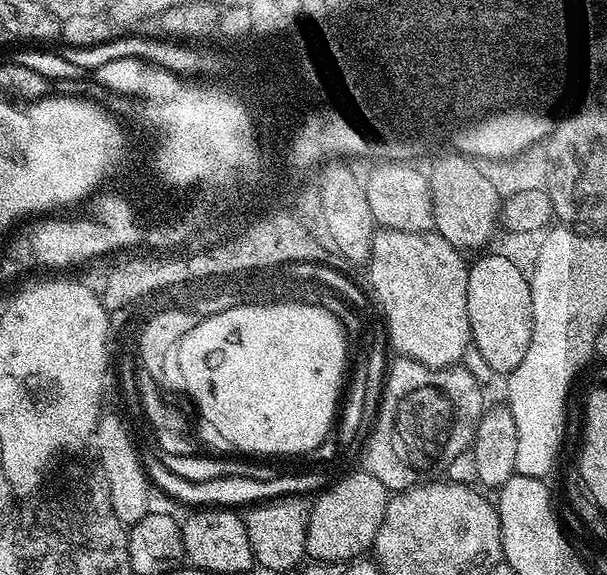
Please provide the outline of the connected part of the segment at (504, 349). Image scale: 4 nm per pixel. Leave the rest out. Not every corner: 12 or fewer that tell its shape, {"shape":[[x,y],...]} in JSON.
{"shape":[[508,256],[468,268],[471,347],[494,374],[526,358],[529,277]]}

